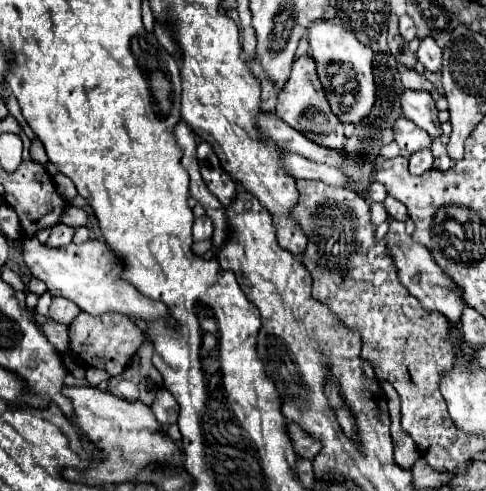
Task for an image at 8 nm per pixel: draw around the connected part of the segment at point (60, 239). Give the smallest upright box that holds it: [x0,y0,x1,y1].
[47,224,73,246]

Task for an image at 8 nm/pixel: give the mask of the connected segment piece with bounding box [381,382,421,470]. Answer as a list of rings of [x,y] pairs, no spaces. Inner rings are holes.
[[[381,382],[381,388],[385,390],[385,398],[389,404],[390,432],[394,444],[395,462],[404,469],[411,469],[421,454],[412,438],[401,427],[401,402],[399,394],[395,394],[395,388],[389,386],[389,382]]]

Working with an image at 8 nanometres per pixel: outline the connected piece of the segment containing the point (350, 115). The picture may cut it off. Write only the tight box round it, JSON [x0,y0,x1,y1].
[309,22,375,124]

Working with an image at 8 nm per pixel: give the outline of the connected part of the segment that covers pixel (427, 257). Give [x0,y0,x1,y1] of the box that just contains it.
[387,218,465,324]

